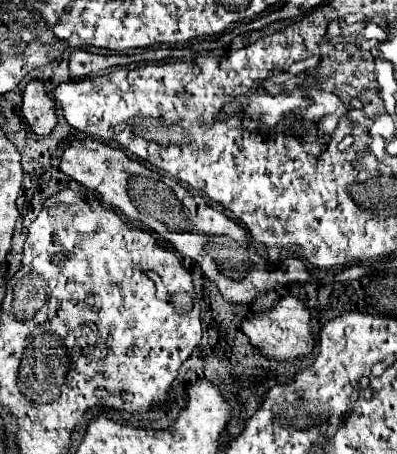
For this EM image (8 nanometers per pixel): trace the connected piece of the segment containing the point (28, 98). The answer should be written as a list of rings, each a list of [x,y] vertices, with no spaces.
[[[29,81],[23,91],[23,115],[37,134],[48,135],[57,124],[55,105],[43,91],[41,81]]]

